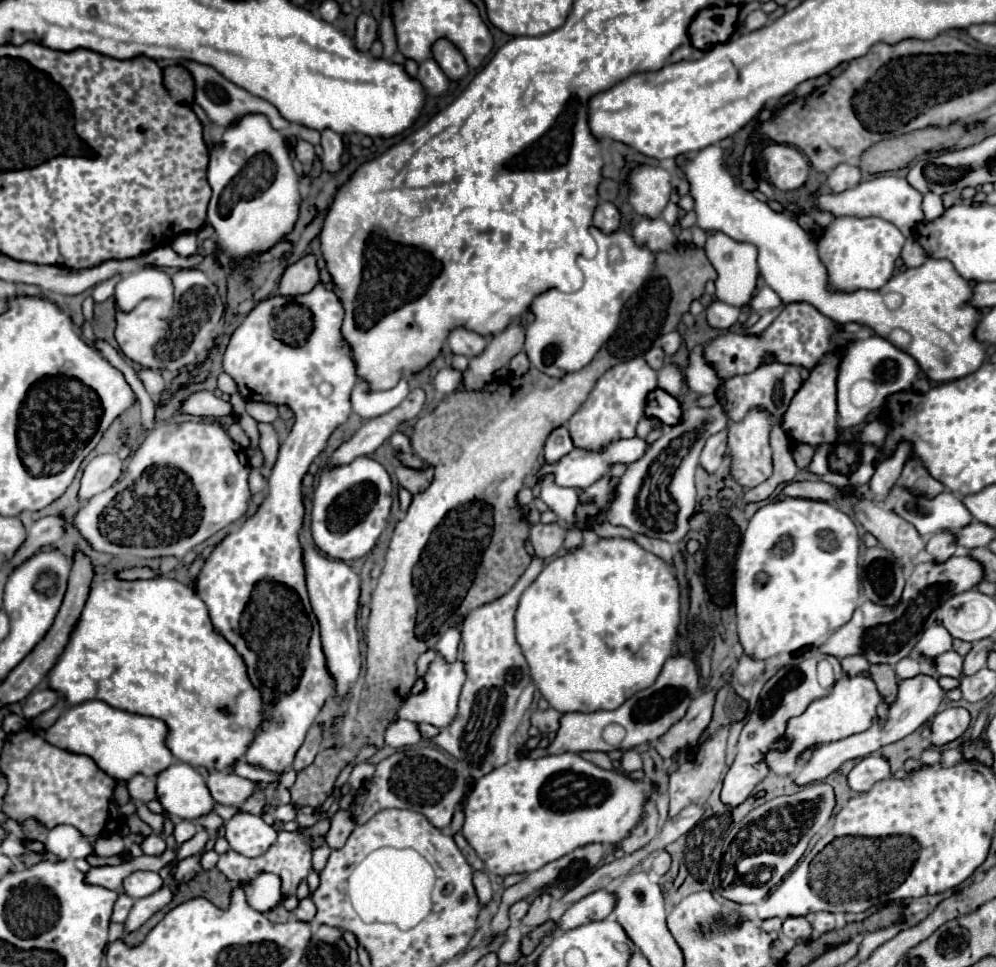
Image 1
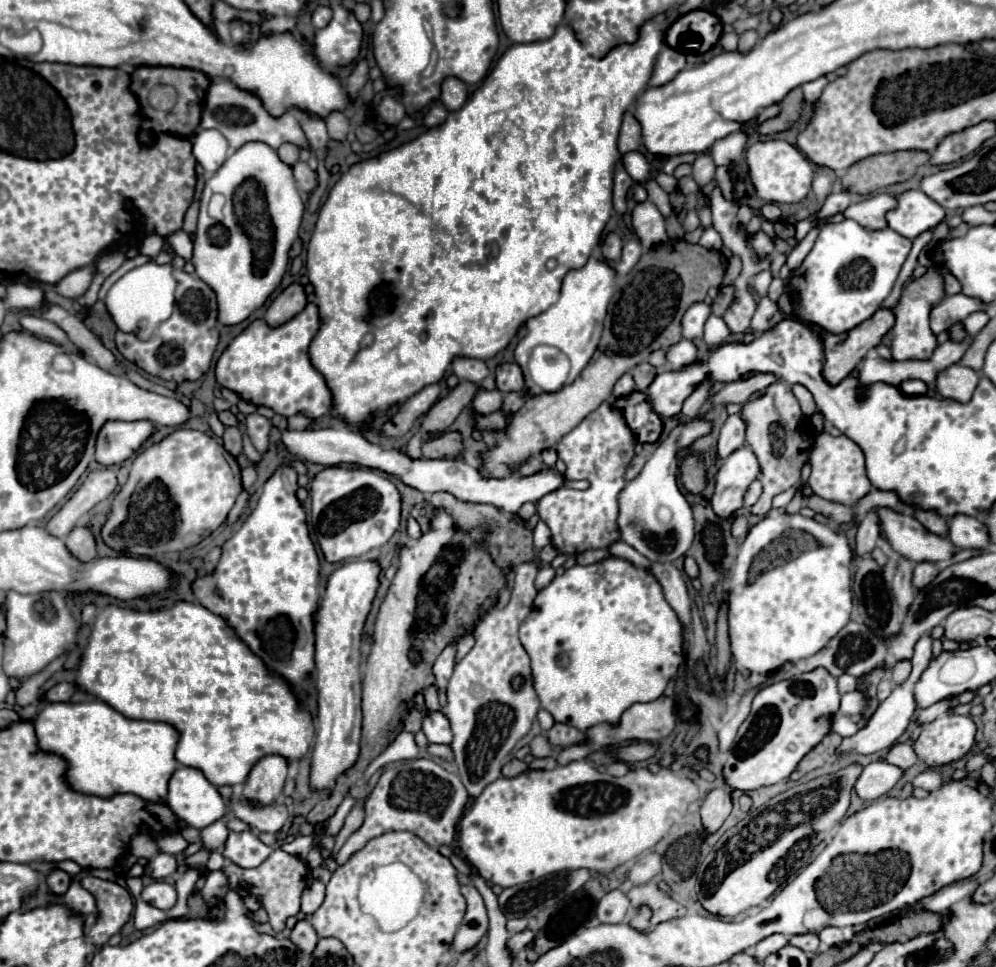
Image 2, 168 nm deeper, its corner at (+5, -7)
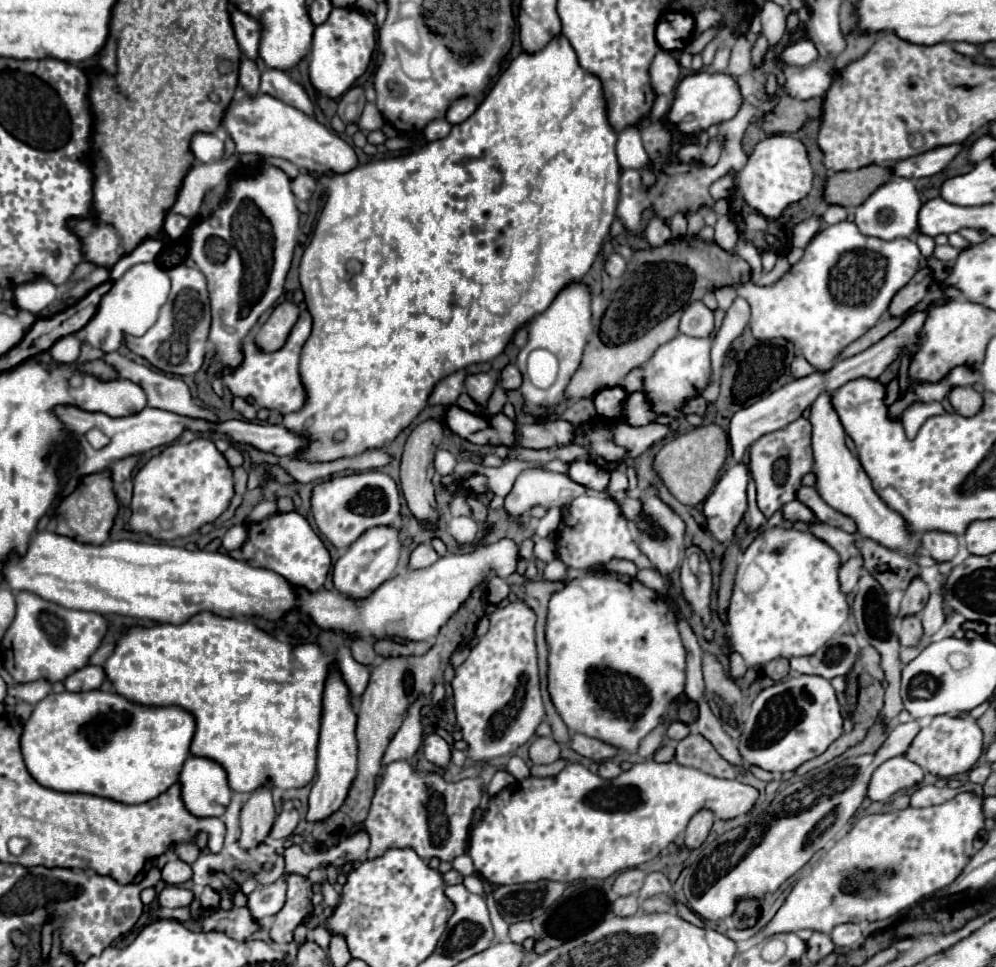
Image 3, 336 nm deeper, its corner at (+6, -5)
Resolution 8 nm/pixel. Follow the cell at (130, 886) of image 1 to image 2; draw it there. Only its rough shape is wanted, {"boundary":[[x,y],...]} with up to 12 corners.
{"boundary":[[152,881],[142,899],[164,911],[174,907],[176,893],[168,881]]}

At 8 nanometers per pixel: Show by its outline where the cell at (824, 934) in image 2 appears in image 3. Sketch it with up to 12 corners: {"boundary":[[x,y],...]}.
{"boundary":[[855,923],[837,925],[829,933],[835,949],[849,949],[861,939]]}

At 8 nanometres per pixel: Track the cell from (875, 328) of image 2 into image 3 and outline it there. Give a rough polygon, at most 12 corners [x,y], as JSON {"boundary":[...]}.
{"boundary":[[927,267],[893,297],[889,315],[903,317],[925,299],[931,271]]}

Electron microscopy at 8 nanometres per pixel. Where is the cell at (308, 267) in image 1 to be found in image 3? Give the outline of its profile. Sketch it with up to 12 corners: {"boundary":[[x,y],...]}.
{"boundary":[[293,301],[273,309],[257,331],[263,351],[277,351],[285,343],[299,309]]}

